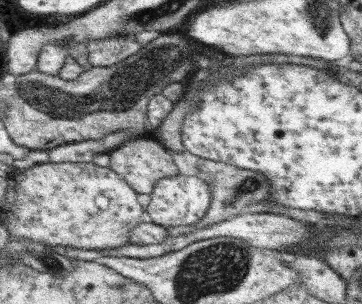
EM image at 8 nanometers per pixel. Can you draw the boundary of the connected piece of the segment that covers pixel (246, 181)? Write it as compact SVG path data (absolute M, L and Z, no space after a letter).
M198 158L198 178L204 178L212 190L210 208L208 208L206 216L202 216L202 220L198 220L198 224L196 224L198 230L204 226L210 226L210 224L230 220L240 214L242 206L246 206L250 202L258 202L258 200L268 200L272 196L272 180L264 172L246 170L246 168L238 168L238 166L216 162L216 160Z

